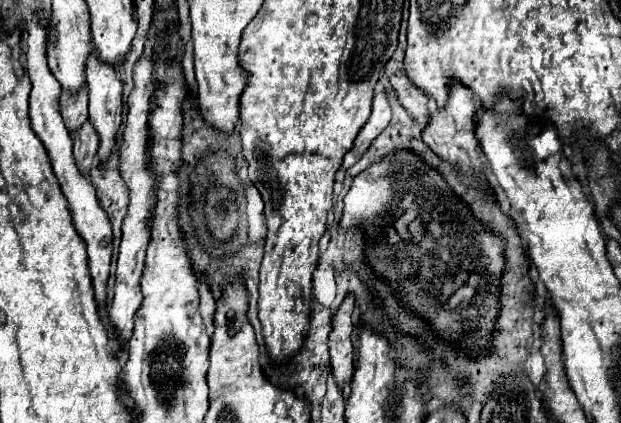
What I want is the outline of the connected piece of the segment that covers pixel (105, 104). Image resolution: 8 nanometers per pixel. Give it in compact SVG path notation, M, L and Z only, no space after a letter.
M95 54L89 56L87 66L87 88L89 88L89 122L93 124L99 136L99 164L105 164L111 158L111 152L117 142L117 132L121 126L121 80L117 78L113 66L97 60Z

